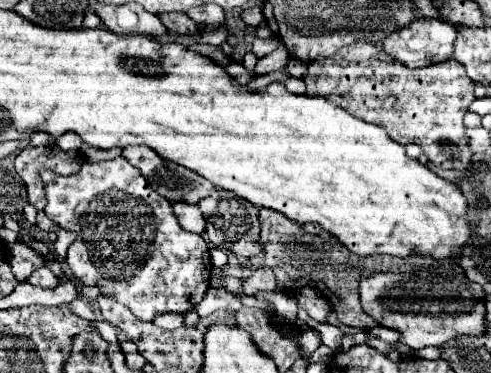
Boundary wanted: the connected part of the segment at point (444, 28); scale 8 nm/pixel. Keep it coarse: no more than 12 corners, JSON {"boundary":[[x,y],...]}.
{"boundary":[[417,17],[384,40],[407,67],[450,59],[456,27]]}

